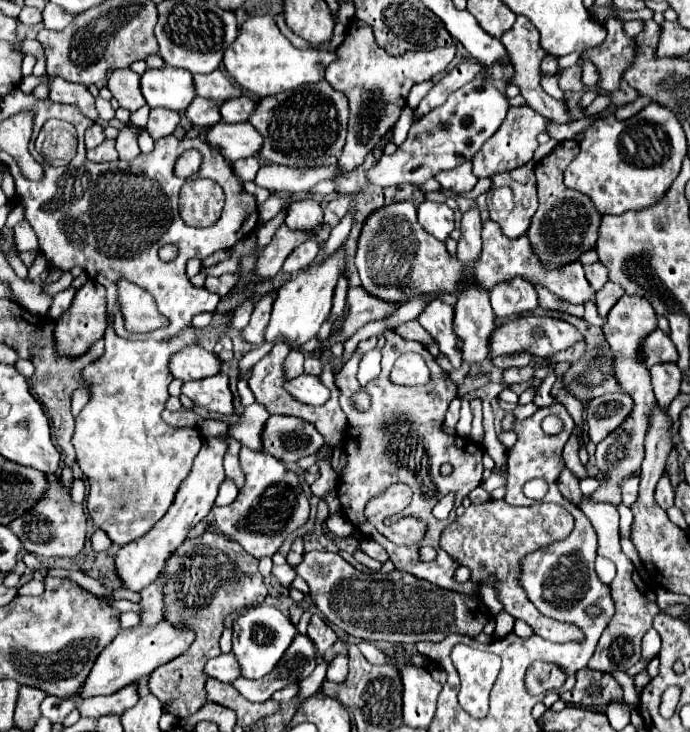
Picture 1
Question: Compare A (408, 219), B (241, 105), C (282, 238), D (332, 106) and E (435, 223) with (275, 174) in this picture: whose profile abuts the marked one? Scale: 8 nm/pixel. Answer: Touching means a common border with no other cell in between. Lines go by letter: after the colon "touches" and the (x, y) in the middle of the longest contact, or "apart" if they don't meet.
A: apart
B: apart
C: apart
D: touches (297, 167)
E: apart

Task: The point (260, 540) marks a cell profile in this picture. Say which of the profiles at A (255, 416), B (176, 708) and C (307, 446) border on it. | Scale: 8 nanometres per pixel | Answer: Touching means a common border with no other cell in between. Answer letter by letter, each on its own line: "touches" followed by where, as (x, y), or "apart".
A: touches (250, 448)
B: touches (235, 541)
C: touches (274, 456)

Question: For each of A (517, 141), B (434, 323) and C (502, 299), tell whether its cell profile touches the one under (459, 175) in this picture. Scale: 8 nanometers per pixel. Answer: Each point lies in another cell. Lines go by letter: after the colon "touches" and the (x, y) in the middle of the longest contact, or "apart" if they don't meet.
A: touches (472, 171)
B: apart
C: apart

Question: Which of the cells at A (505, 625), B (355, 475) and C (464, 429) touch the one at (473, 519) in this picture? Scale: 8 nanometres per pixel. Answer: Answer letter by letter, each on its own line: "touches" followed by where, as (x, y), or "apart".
A: touches (508, 613)
B: touches (445, 550)
C: apart

